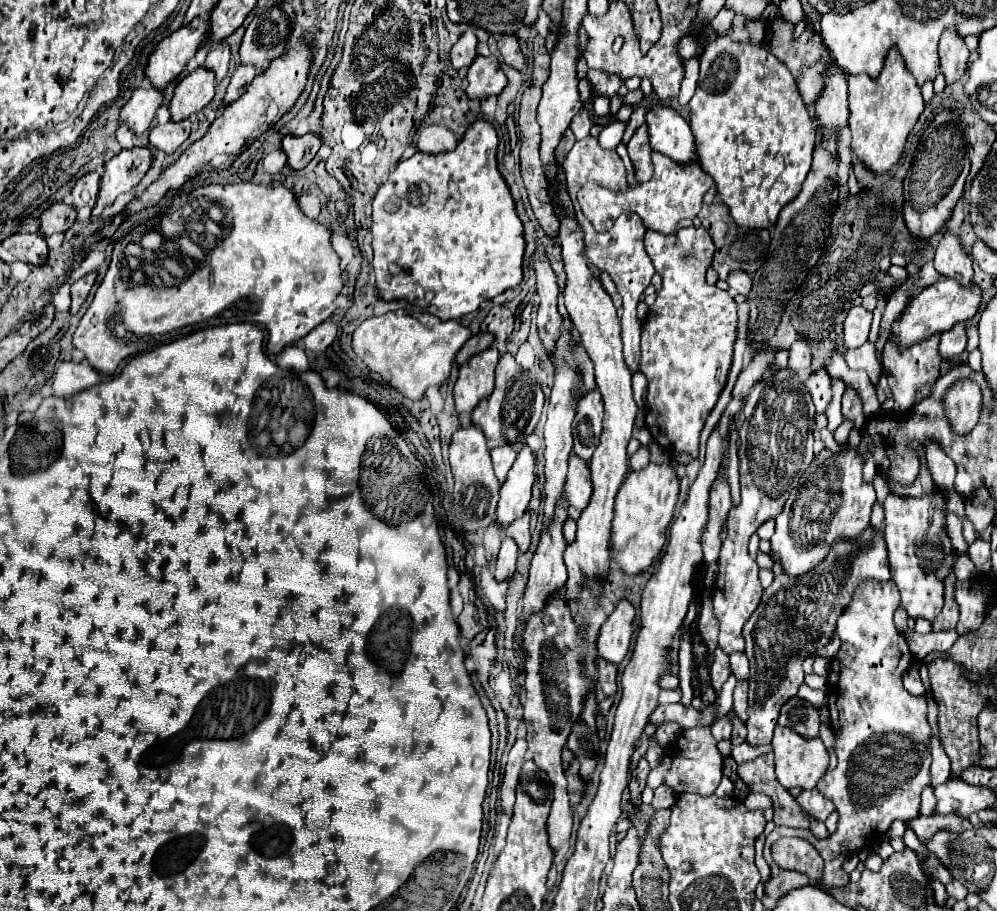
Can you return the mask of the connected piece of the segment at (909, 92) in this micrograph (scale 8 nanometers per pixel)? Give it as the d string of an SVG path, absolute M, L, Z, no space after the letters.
M890 48L884 60L884 68L878 78L870 78L868 74L858 74L848 78L848 106L850 118L848 126L852 132L852 150L858 154L862 162L876 174L884 174L890 170L904 150L906 138L916 124L920 112L924 110L924 100L916 78L906 68L904 58L898 48Z

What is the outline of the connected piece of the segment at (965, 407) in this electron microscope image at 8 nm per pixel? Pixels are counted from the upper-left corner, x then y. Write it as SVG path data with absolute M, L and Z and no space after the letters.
M966 379L960 380L953 384L951 388L946 391L944 396L944 408L948 408L948 418L952 420L952 428L956 432L970 432L980 416L980 388L976 382Z

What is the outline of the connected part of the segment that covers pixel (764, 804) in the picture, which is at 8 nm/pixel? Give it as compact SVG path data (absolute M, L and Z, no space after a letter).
M750 793L743 801L743 804L752 810L767 809L772 807L772 800L763 793Z

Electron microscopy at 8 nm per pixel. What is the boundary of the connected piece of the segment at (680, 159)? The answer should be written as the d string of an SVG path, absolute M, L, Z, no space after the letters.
M652 106L646 116L652 150L662 152L678 164L698 162L696 138L688 122L672 108Z

